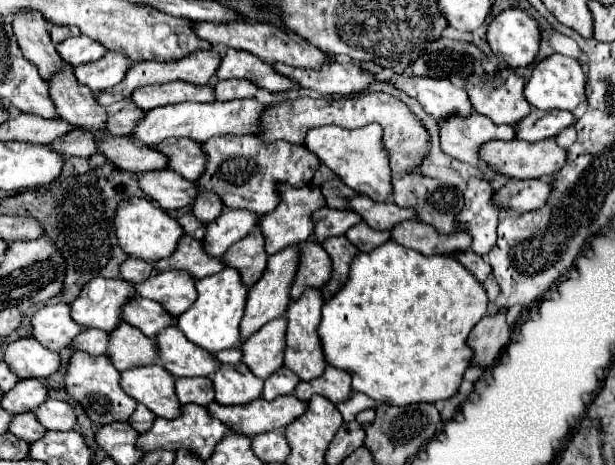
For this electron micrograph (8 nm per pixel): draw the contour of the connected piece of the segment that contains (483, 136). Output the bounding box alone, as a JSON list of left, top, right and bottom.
[441,113,515,187]

